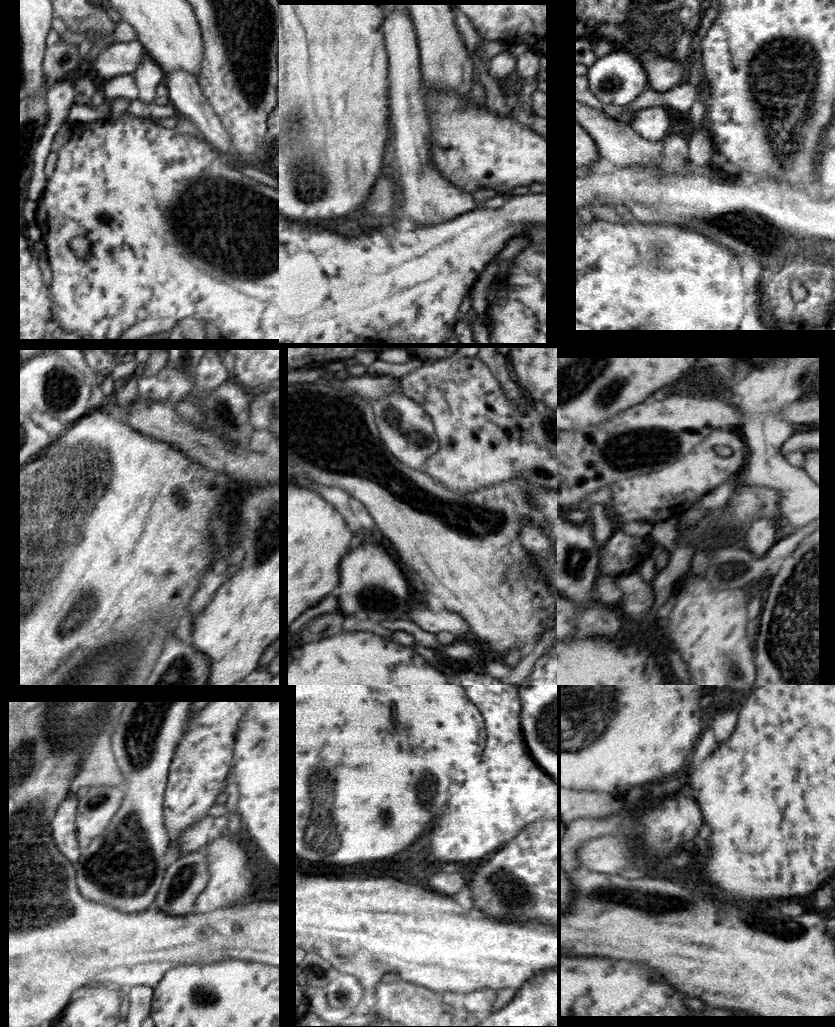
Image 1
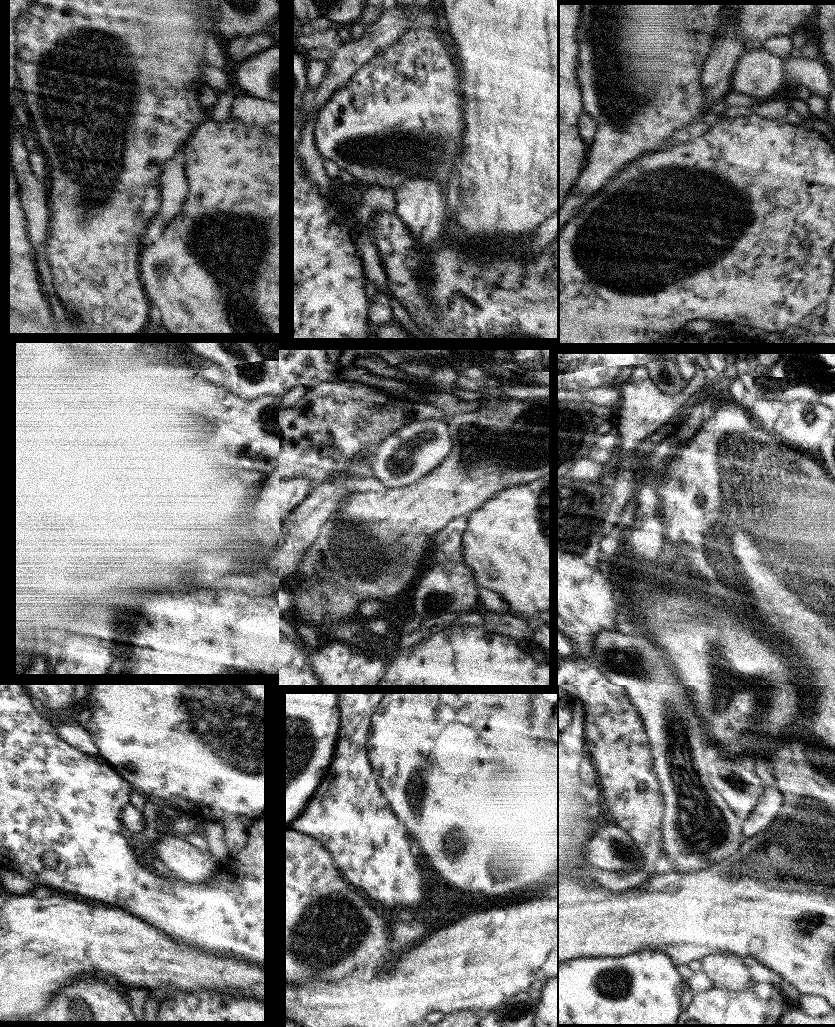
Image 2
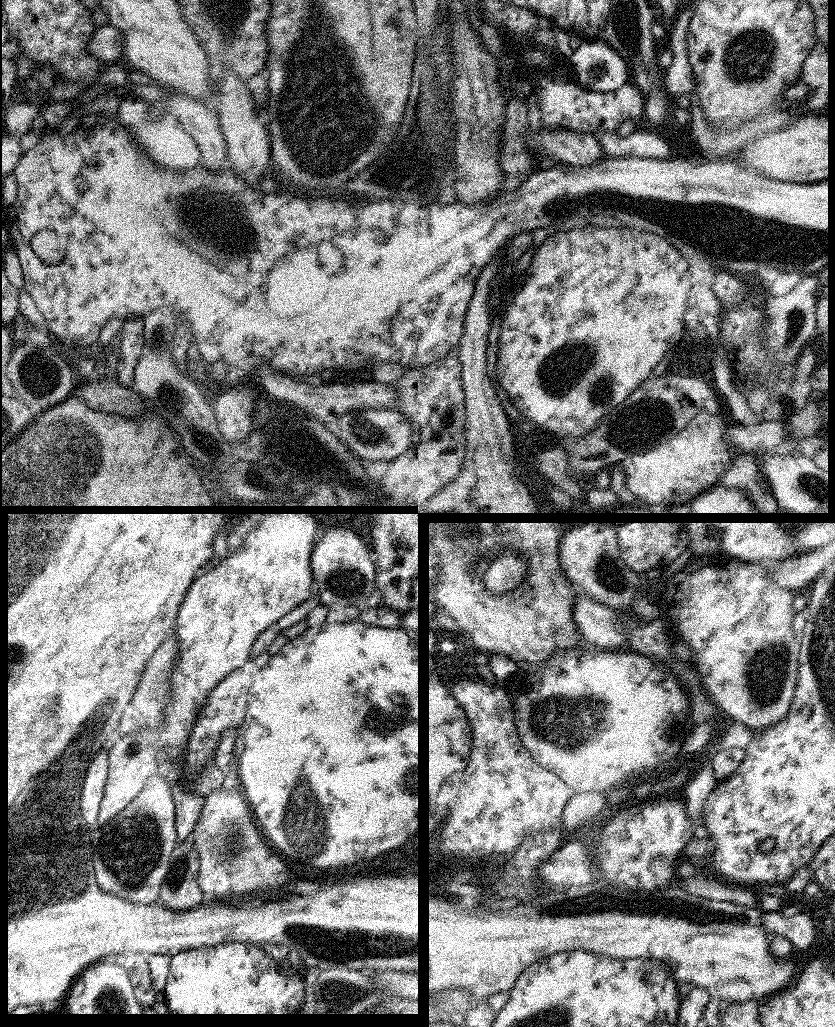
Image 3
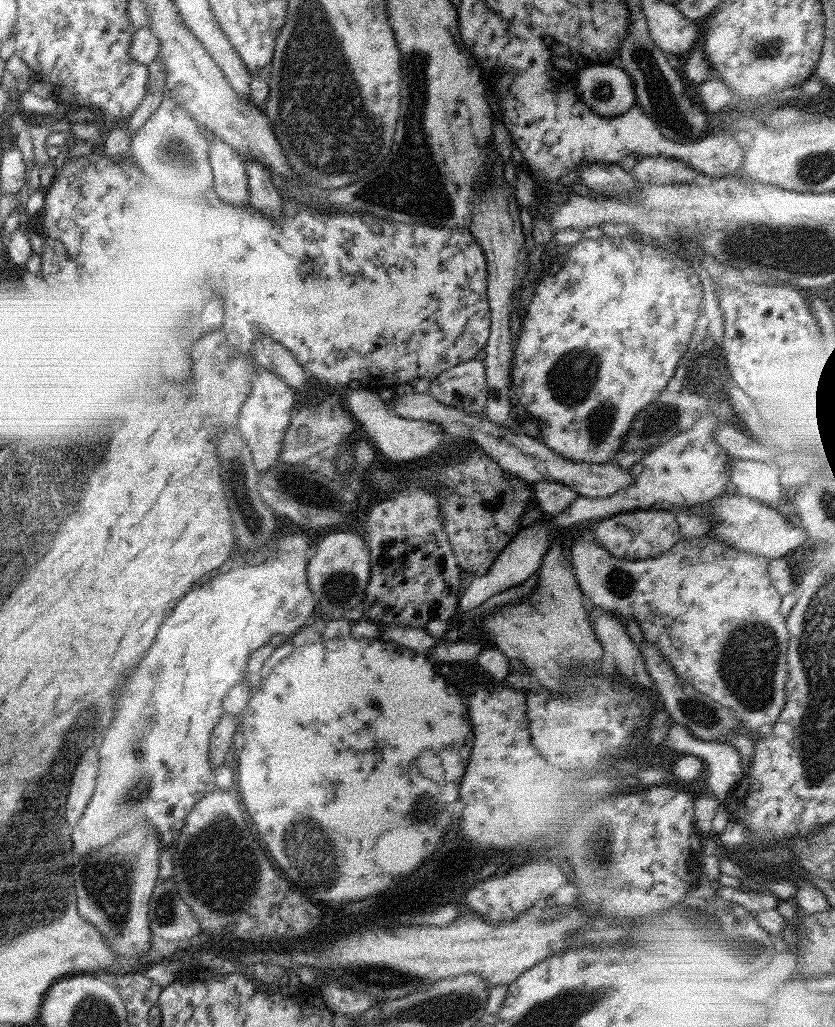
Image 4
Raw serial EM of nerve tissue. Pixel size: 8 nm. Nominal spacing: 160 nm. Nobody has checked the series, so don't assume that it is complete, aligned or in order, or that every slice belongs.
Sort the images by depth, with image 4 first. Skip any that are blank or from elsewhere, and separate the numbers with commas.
4, 3, 1, 2

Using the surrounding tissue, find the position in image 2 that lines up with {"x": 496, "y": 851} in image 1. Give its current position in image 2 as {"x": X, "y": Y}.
{"x": 342, "y": 886}

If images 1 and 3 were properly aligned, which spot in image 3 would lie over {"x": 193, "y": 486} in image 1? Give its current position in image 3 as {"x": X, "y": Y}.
{"x": 167, "y": 482}

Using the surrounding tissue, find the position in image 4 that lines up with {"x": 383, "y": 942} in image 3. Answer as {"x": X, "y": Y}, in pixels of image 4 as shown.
{"x": 388, "y": 973}

